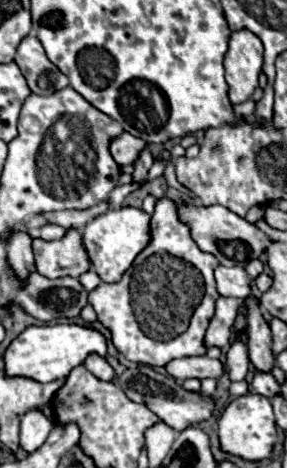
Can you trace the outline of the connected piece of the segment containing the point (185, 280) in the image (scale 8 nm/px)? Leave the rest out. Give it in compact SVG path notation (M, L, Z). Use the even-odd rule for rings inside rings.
M160 197L150 217L150 243L138 253L132 267L122 275L118 283L100 283L90 291L88 301L94 307L98 321L110 331L110 341L126 359L152 367L164 367L176 357L206 353L202 339L210 319L214 317L214 303L220 297L214 281L216 267L218 259L212 253L204 253L190 237L190 227L180 221L178 205L168 197Z

